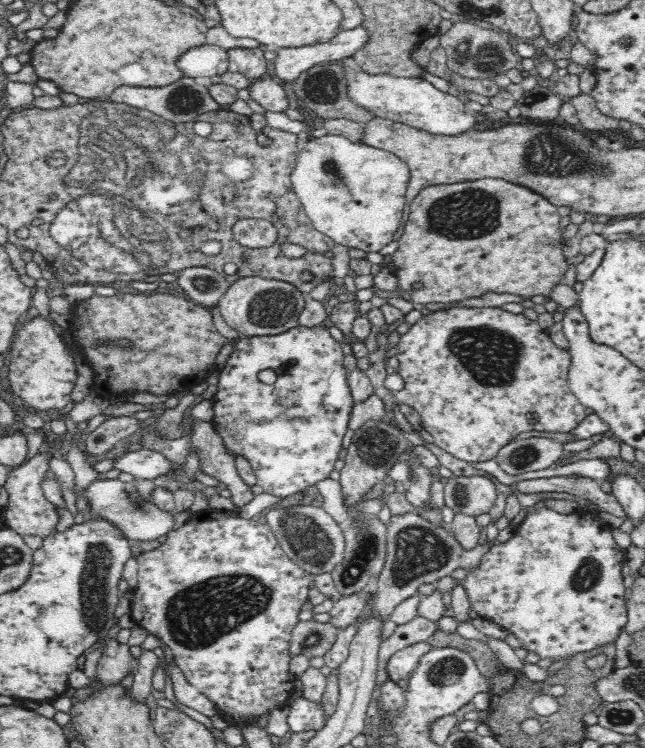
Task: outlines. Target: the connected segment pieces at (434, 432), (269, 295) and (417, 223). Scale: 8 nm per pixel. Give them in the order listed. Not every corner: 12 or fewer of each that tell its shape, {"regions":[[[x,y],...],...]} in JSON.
{"regions":[[[500,307],[400,335],[398,403],[436,446],[494,460],[595,414],[570,353]],[[248,276],[217,304],[243,337],[299,325],[307,295]],[[500,178],[427,186],[391,270],[414,303],[549,298],[557,206]]]}

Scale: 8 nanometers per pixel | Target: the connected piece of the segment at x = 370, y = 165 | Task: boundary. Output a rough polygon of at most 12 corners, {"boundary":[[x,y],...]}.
{"boundary":[[330,133],[291,174],[313,229],[377,253],[408,165]]}

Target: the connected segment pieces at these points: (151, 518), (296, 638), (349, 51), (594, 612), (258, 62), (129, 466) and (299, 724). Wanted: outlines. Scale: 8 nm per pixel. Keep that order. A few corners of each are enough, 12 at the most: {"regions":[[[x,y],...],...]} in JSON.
{"regions":[[[94,480],[86,500],[131,541],[156,540],[174,513],[145,500],[135,482]],[[298,621],[290,659],[323,657],[337,638],[332,623]],[[358,27],[325,43],[276,49],[274,73],[293,84],[313,66],[352,57],[368,39]],[[538,509],[462,585],[526,652],[627,623],[612,529]],[[231,48],[229,72],[248,79],[268,74],[264,52]],[[156,450],[123,455],[114,469],[153,480],[178,468]],[[298,697],[288,711],[292,732],[318,732],[321,704]]]}

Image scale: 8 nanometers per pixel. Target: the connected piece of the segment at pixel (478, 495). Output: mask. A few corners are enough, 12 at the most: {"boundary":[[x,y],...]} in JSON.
{"boundary":[[482,476],[444,484],[445,505],[468,516],[490,512],[499,494]]}

